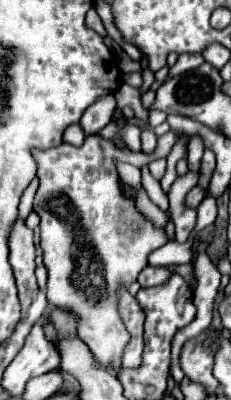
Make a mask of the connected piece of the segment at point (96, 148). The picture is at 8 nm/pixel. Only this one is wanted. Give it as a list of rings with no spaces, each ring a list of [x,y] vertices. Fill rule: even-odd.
[[[173,130],[158,138],[156,150],[152,154],[131,152],[129,148],[119,148],[113,140],[103,140],[99,134],[87,136],[83,146],[61,144],[47,152],[35,152],[35,160],[39,164],[39,188],[35,194],[33,210],[41,216],[41,248],[43,260],[49,270],[47,280],[47,300],[55,308],[63,308],[71,312],[77,320],[77,336],[91,348],[95,358],[111,368],[115,374],[121,372],[125,344],[131,340],[115,302],[119,302],[119,288],[129,286],[137,280],[139,272],[149,264],[147,258],[153,250],[165,246],[169,236],[165,228],[155,226],[147,220],[135,200],[123,196],[121,178],[117,172],[117,162],[127,162],[133,166],[145,166],[151,160],[166,158],[176,143],[177,137]]]

